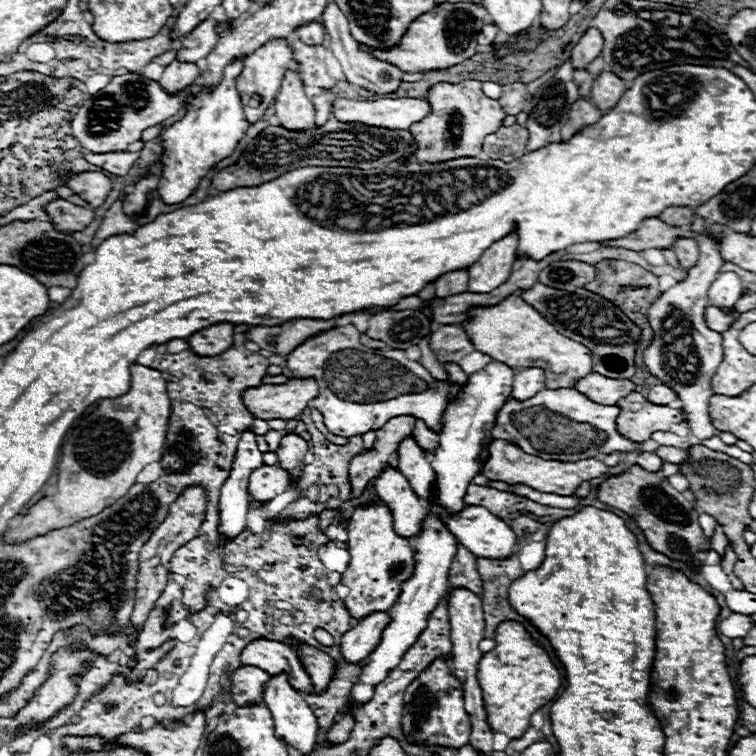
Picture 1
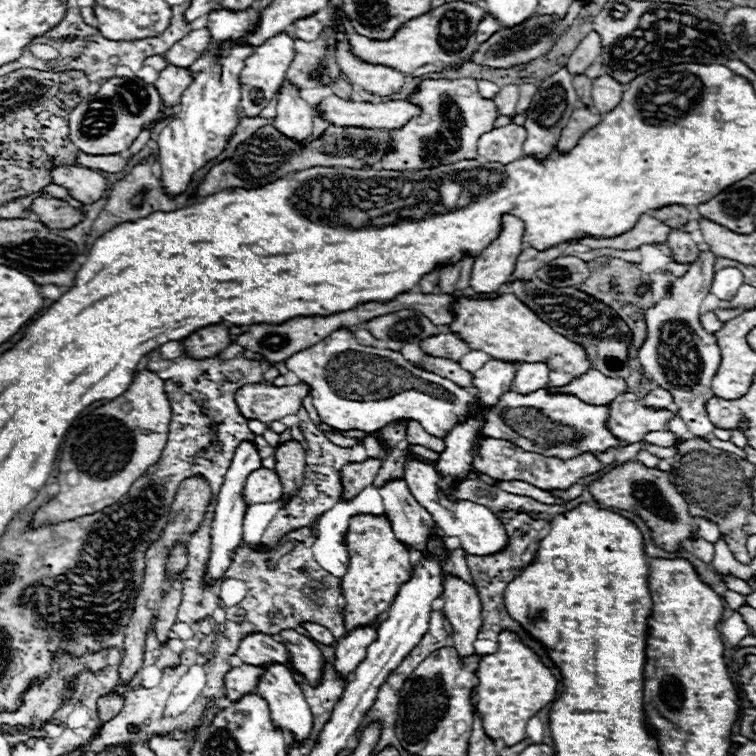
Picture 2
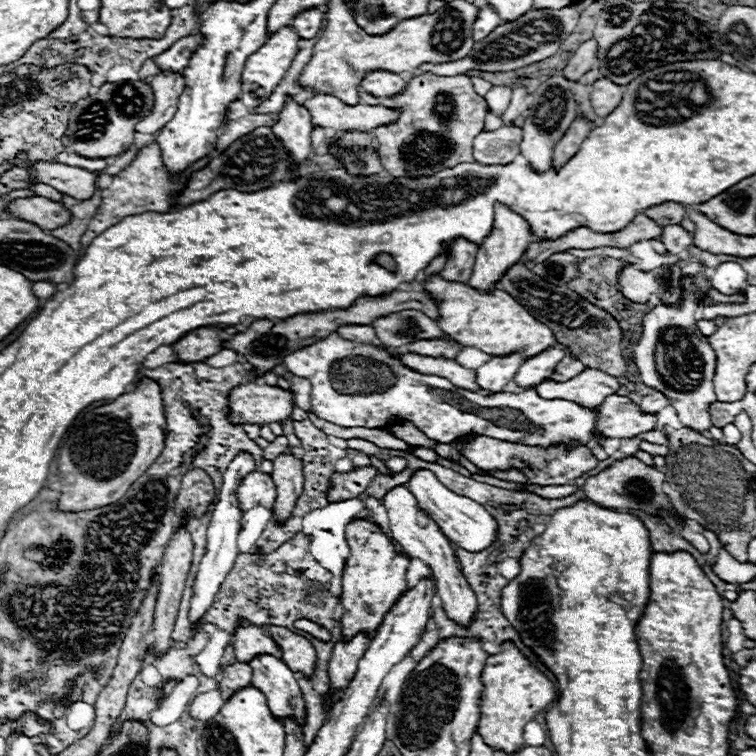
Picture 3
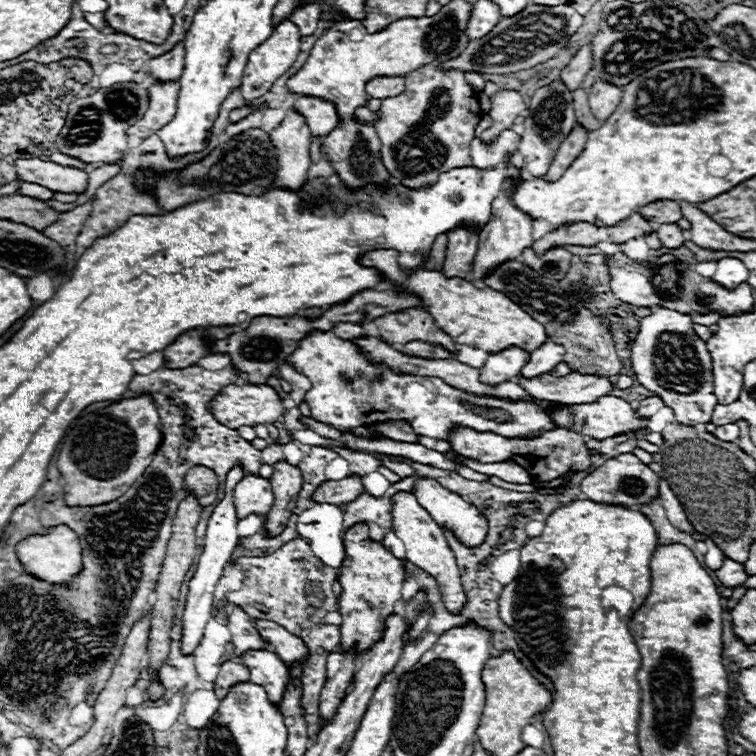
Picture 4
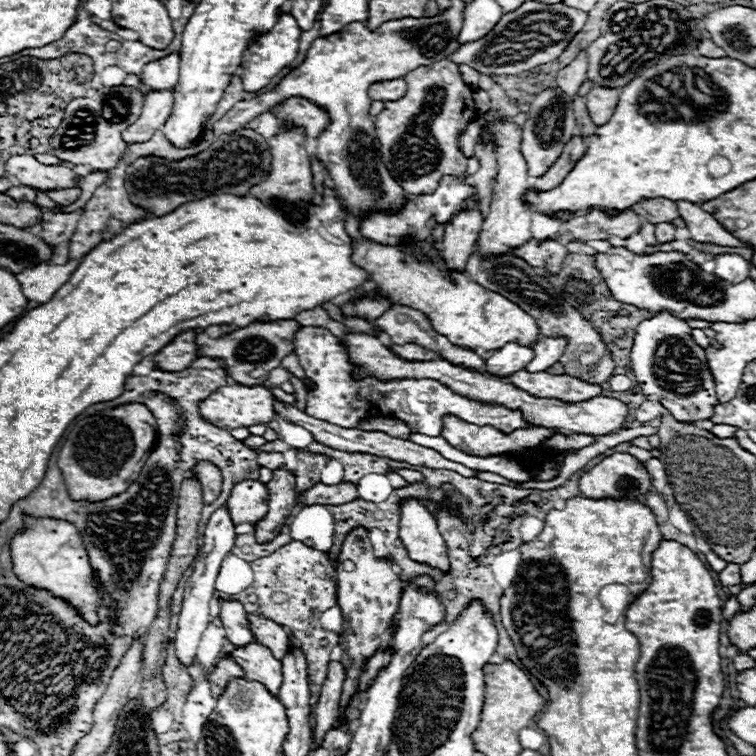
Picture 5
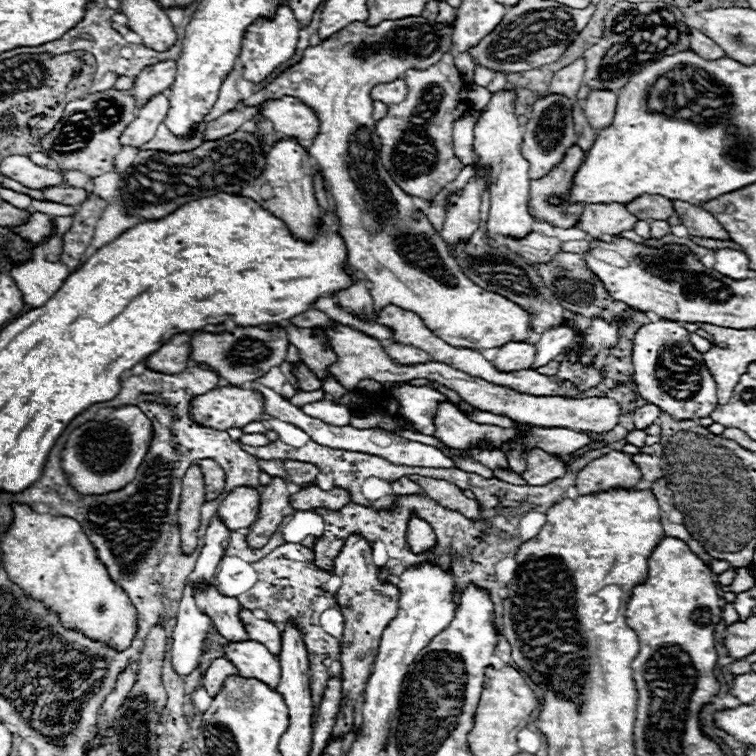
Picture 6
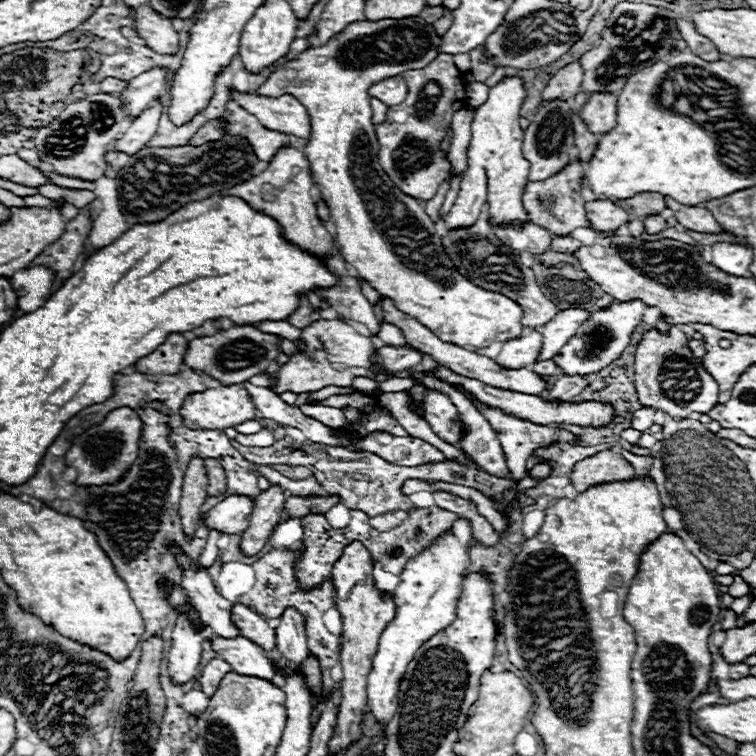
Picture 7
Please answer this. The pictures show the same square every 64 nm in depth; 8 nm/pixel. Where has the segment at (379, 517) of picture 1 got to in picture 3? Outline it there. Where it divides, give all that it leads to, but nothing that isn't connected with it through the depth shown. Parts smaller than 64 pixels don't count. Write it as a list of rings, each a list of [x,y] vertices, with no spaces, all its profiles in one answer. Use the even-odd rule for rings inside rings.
[[[352,520],[346,528],[346,540],[350,546],[350,556],[346,570],[342,574],[342,634],[352,638],[358,632],[372,634],[382,624],[388,610],[400,598],[406,588],[408,556],[398,554],[392,540],[382,532],[382,526],[372,520]]]

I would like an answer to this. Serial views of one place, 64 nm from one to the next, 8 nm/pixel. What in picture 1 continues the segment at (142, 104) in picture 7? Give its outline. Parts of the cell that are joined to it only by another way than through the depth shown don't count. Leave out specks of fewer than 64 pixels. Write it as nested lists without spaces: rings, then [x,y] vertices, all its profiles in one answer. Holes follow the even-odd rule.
[[[208,18],[198,28],[194,28],[192,34],[182,38],[180,50],[178,50],[178,60],[198,62],[198,60],[206,58],[210,54],[210,50],[214,50],[216,42],[220,38],[216,34],[216,26],[218,26],[218,22],[214,18]]]

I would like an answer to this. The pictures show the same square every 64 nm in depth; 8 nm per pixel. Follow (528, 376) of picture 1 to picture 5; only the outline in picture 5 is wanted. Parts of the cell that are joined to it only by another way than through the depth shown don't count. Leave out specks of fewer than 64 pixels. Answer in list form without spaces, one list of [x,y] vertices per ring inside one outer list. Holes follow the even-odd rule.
[[[542,336],[534,344],[534,358],[532,358],[532,362],[524,370],[526,372],[548,370],[552,364],[556,364],[560,360],[564,350],[566,350],[566,340],[564,338],[546,338],[546,336]]]

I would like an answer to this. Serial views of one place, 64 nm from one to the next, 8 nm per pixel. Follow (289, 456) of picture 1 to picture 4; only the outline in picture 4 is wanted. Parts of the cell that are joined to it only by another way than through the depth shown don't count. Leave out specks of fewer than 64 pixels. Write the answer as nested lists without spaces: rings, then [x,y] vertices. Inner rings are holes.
[[[280,460],[274,464],[274,474],[270,482],[274,486],[274,504],[268,512],[266,528],[270,534],[280,534],[286,528],[286,522],[296,506],[296,498],[302,488],[302,472],[298,466]]]

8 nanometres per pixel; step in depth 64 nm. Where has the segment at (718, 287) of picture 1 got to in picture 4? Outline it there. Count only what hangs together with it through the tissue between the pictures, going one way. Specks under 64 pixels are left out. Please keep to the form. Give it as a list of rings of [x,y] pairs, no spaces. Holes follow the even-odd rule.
[[[724,258],[724,260],[718,260],[718,268],[716,268],[716,274],[712,276],[712,280],[716,284],[724,286],[726,290],[734,290],[736,286],[740,286],[748,280],[748,270],[738,258]]]

